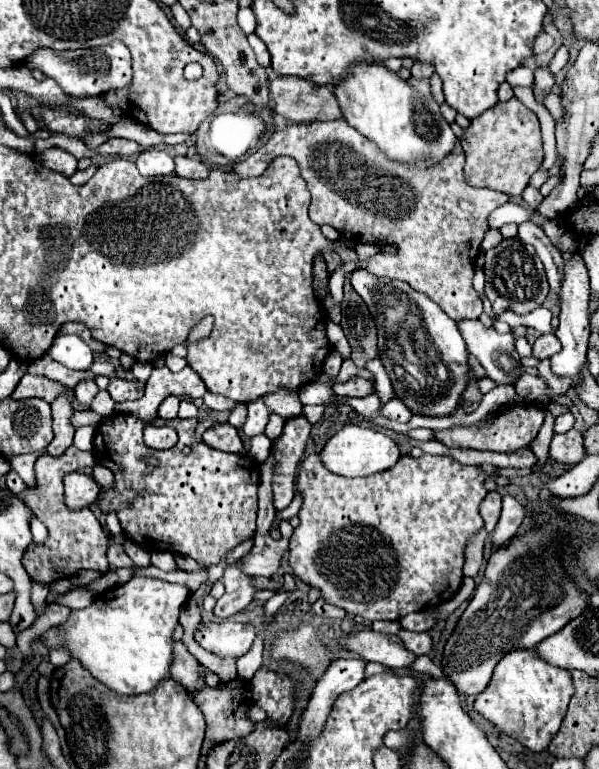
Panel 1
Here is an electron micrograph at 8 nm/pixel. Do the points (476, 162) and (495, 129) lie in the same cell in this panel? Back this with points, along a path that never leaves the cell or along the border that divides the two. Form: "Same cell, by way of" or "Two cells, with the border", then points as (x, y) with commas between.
Same cell, by way of (483, 146)

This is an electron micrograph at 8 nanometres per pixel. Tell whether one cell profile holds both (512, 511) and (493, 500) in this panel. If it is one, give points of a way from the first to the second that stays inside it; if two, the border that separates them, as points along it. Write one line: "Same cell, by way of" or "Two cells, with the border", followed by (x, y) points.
Two cells, with the border (488, 534), (491, 534), (491, 531), (493, 531), (493, 529), (495, 529), (495, 527), (497, 526), (502, 511), (503, 495)

